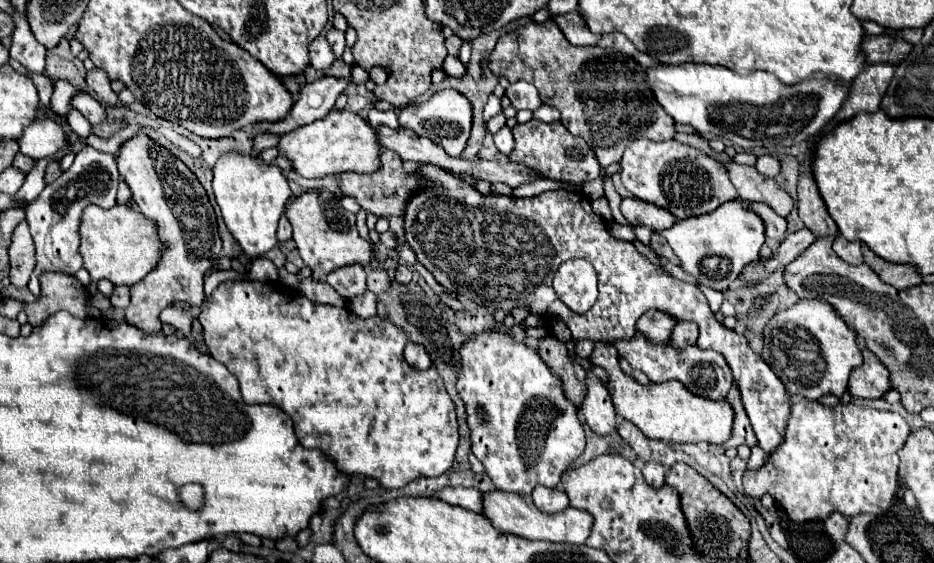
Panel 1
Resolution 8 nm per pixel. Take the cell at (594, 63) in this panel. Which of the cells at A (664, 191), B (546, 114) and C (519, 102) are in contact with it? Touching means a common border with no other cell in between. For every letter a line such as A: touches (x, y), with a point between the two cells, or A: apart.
A: touches (647, 139)
B: touches (554, 108)
C: touches (533, 85)

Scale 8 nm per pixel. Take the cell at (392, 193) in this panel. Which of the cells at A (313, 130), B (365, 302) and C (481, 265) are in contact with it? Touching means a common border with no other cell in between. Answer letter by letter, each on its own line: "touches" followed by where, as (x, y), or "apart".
A: touches (363, 172)
B: apart
C: touches (412, 191)

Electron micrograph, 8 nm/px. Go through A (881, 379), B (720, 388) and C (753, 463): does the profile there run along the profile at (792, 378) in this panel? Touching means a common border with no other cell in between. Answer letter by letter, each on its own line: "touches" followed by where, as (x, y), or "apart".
A: touches (856, 367)
B: apart
C: apart

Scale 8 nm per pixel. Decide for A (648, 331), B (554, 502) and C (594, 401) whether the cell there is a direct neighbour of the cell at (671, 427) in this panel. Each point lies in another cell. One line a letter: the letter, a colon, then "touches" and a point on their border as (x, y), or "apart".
A: apart
B: apart
C: touches (611, 401)

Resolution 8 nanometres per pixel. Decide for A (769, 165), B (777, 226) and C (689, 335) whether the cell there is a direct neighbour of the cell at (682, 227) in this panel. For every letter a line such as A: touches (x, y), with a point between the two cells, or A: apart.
A: apart
B: touches (759, 217)
C: apart

